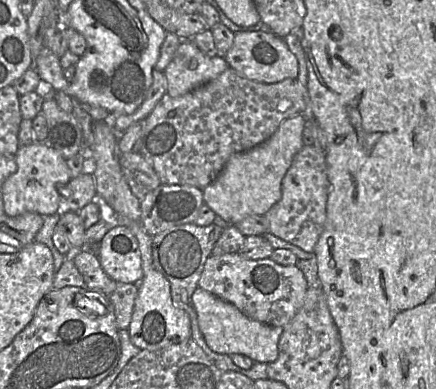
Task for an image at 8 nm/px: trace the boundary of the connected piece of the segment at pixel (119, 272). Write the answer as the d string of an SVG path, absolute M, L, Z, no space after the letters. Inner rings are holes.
M124 225L111 228L96 247L105 273L114 281L138 285L143 277L137 238Z

